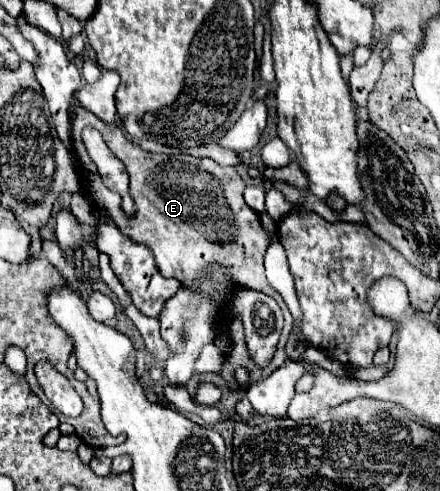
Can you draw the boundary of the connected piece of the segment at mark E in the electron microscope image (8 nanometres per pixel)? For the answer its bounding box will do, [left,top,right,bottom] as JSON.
[71,98,293,392]

